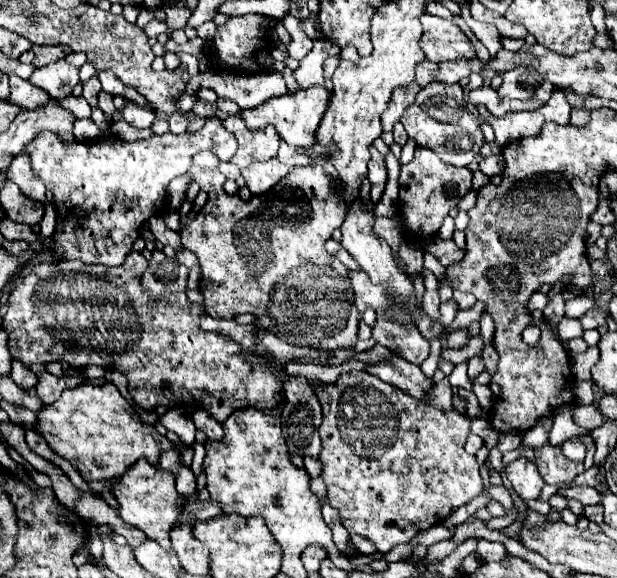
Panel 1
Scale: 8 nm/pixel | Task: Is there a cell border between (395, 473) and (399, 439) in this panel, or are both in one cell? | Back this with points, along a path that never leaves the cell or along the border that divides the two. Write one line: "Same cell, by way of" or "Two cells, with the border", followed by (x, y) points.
Same cell, by way of (399, 456)

